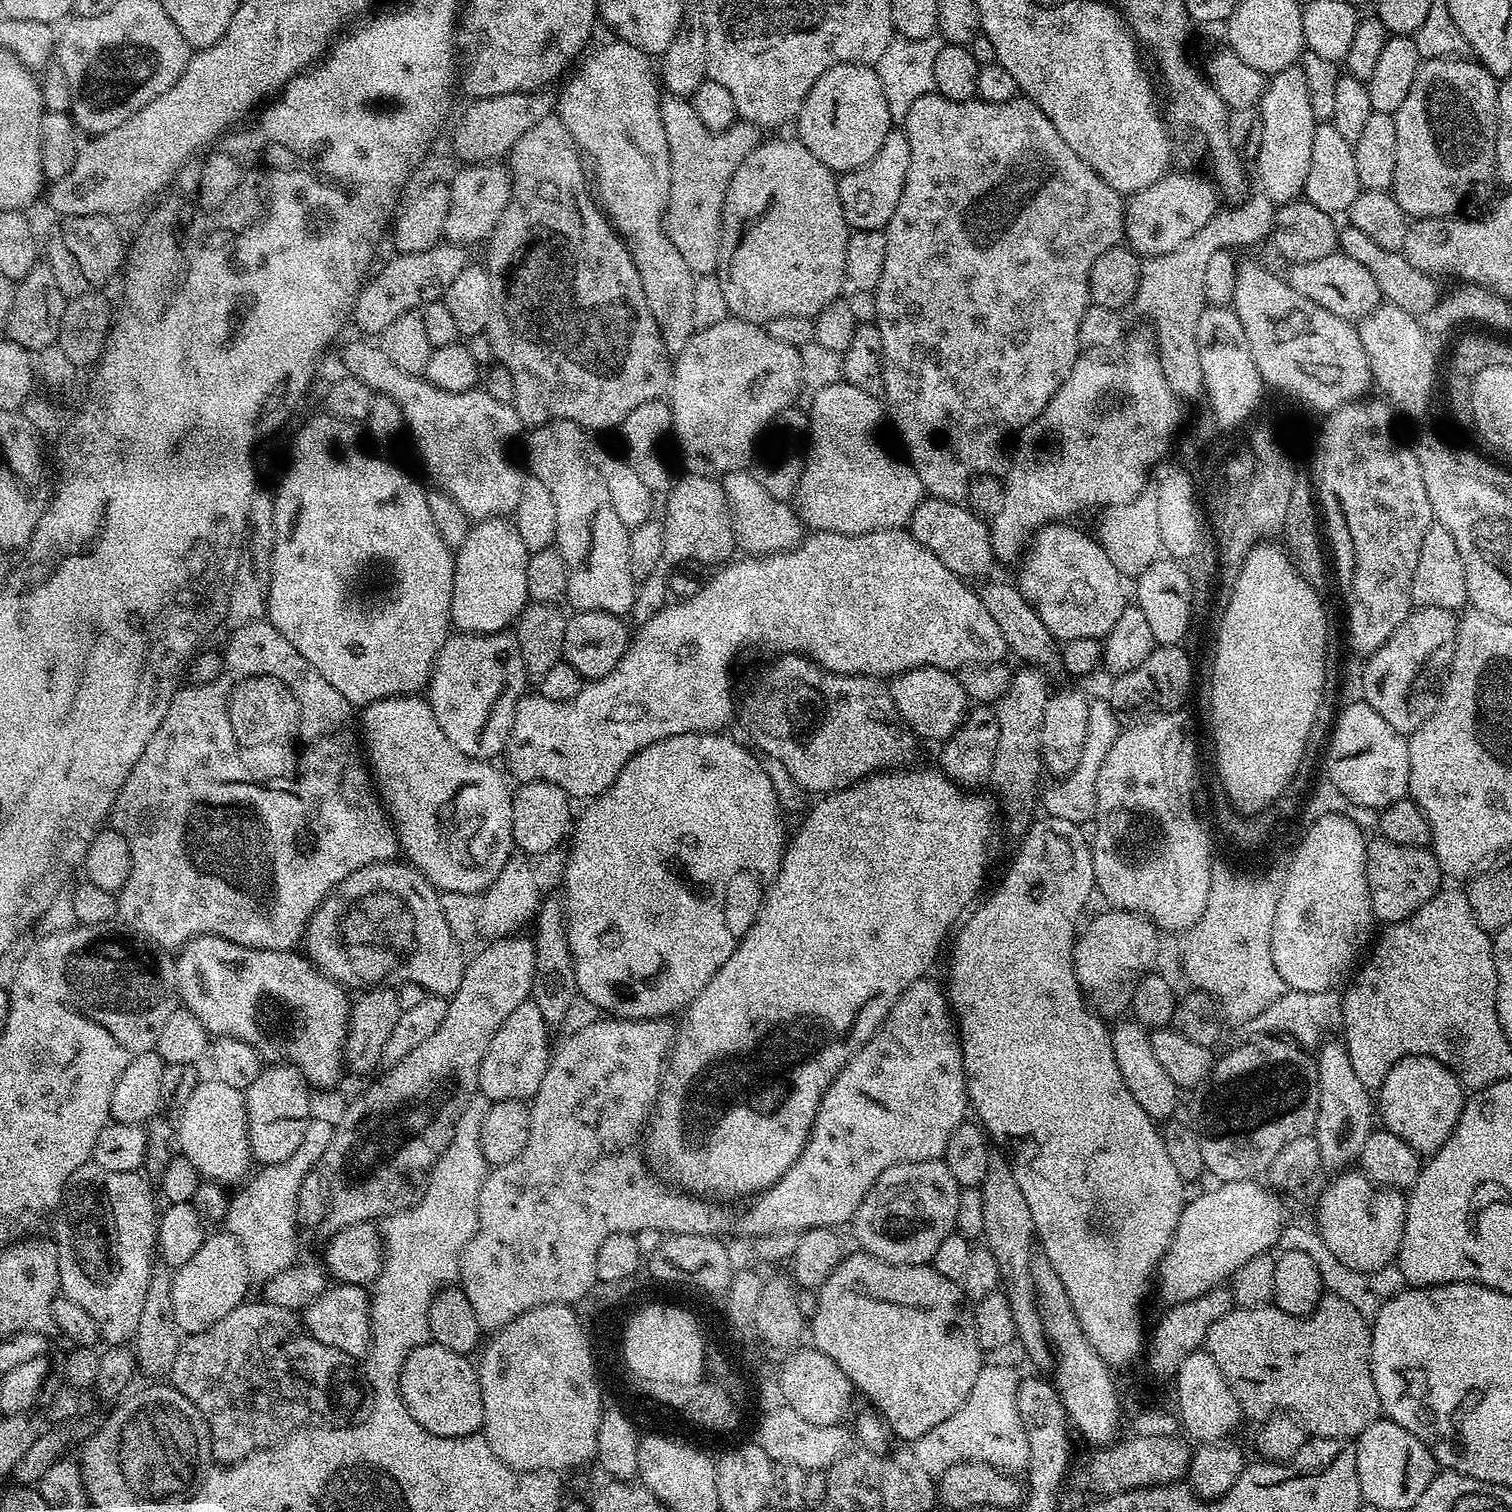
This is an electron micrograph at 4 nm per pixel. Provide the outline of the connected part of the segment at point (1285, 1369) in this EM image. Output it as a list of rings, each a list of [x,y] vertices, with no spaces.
[[[1331,1294],[1321,1296],[1320,1305],[1309,1316],[1291,1316],[1275,1306],[1266,1308],[1233,1307],[1232,1311],[1227,1312],[1208,1327],[1206,1351],[1218,1362],[1218,1370],[1222,1370],[1226,1382],[1232,1387],[1233,1394],[1238,1398],[1241,1413],[1247,1419],[1249,1416],[1250,1419],[1256,1420],[1255,1422],[1263,1422],[1268,1417],[1277,1414],[1295,1414],[1309,1433],[1315,1434],[1317,1437],[1325,1436],[1331,1440],[1358,1438],[1375,1420],[1381,1419],[1380,1399],[1372,1377],[1372,1329],[1369,1321],[1364,1320],[1362,1314],[1358,1314],[1358,1310],[1354,1310],[1354,1306],[1350,1306],[1350,1302],[1342,1302],[1342,1298],[1337,1296]]]

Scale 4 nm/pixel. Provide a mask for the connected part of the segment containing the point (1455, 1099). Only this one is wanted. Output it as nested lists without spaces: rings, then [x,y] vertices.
[[[1404,1056],[1392,1067],[1390,1074],[1386,1074],[1386,1082],[1378,1090],[1378,1116],[1384,1119],[1383,1127],[1387,1131],[1398,1134],[1398,1138],[1402,1138],[1402,1142],[1409,1144],[1415,1152],[1431,1154],[1450,1138],[1464,1109],[1465,1099],[1465,1089],[1445,1064],[1429,1056]]]

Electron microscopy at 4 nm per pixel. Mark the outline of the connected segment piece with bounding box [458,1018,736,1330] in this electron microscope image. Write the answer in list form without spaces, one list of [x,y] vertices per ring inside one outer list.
[[[602,1018],[594,1022],[594,1026],[586,1026],[586,1030],[578,1030],[578,1034],[564,1036],[564,1045],[551,1053],[548,1069],[538,1086],[536,1095],[531,1097],[528,1113],[530,1114],[530,1138],[526,1138],[526,1146],[518,1158],[511,1162],[497,1164],[489,1171],[488,1177],[482,1182],[482,1190],[478,1194],[479,1228],[469,1238],[468,1244],[460,1251],[460,1274],[458,1287],[470,1298],[470,1306],[474,1306],[474,1314],[478,1314],[481,1329],[499,1330],[506,1327],[514,1318],[522,1313],[534,1310],[543,1304],[566,1304],[569,1306],[583,1301],[586,1290],[590,1290],[596,1279],[596,1255],[602,1241],[610,1238],[610,1234],[631,1232],[633,1234],[653,1228],[662,1234],[698,1234],[699,1236],[727,1237],[727,1232],[736,1224],[736,1216],[731,1207],[708,1198],[691,1195],[683,1190],[677,1190],[667,1183],[661,1182],[650,1171],[641,1145],[638,1143],[638,1133],[650,1115],[650,1109],[656,1103],[662,1087],[662,1077],[666,1071],[666,1061],[669,1059],[674,1043],[674,1024],[668,1018],[659,1020],[621,1020],[619,1018]]]

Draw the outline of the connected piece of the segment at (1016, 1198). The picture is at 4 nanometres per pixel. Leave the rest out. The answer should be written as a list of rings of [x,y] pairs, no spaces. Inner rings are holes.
[[[993,1150],[990,1154],[990,1163],[986,1166],[986,1178],[980,1185],[982,1190],[982,1202],[985,1203],[983,1208],[984,1227],[983,1239],[986,1241],[986,1247],[992,1251],[994,1258],[998,1262],[998,1270],[1000,1271],[1000,1283],[1002,1291],[1008,1297],[1010,1302],[1010,1310],[1014,1310],[1014,1326],[1016,1327],[1016,1340],[1018,1344],[1024,1347],[1026,1355],[1032,1359],[1033,1369],[1044,1370],[1040,1368],[1051,1369],[1054,1364],[1054,1353],[1052,1345],[1048,1342],[1048,1335],[1044,1329],[1042,1322],[1042,1314],[1036,1305],[1036,1287],[1034,1286],[1034,1278],[1032,1270],[1034,1267],[1034,1259],[1032,1260],[1032,1244],[1034,1248],[1034,1237],[1036,1236],[1036,1227],[1032,1221],[1030,1214],[1030,1206],[1026,1206],[1026,1197],[1022,1195],[1022,1189],[1018,1187],[1018,1182],[1014,1178],[1014,1170],[1008,1162],[1007,1155],[1003,1151]]]

